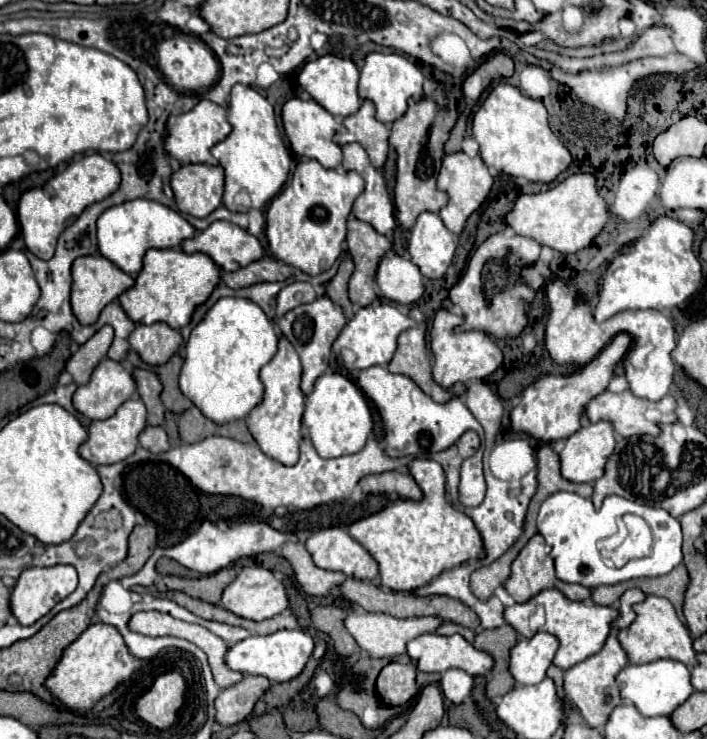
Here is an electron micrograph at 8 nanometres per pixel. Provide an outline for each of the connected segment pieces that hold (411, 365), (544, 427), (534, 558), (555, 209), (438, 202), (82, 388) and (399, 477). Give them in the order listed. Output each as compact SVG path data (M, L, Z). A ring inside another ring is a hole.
M411 309L409 317L413 319L413 325L399 335L397 341L399 345L389 363L389 371L413 379L423 393L427 393L439 403L449 401L455 395L461 395L465 385L457 385L455 389L445 391L435 383L435 379L431 377L431 361L427 357L427 347L425 347L425 331L427 331L425 315L419 309Z
M625 333L617 335L611 345L603 349L591 363L587 363L579 373L561 377L561 375L545 375L537 379L533 385L529 385L523 395L521 403L511 411L511 429L515 433L525 433L531 435L539 441L557 441L557 439L567 439L571 433L575 433L581 423L581 415L585 411L585 405L599 393L605 391L613 377L615 365L621 361L621 357L627 353L631 345L631 337Z
M537 533L523 549L521 553L517 555L517 559L513 561L513 567L511 567L511 577L503 583L503 587L507 589L507 593L517 601L517 603L525 603L529 601L533 595L541 593L543 589L559 589L565 597L573 599L573 601L589 601L591 599L591 589L583 587L583 585L571 585L571 583L563 583L557 579L555 575L555 567L553 567L553 559L551 559L551 549L549 545L545 543L545 539Z
M589 173L569 175L565 181L549 191L519 195L513 209L505 213L505 225L517 233L535 239L539 245L549 245L561 253L577 253L589 247L595 235L607 223L607 207L603 197L597 193L597 179Z
M421 97L419 101L411 99L409 109L403 117L399 117L391 127L389 143L397 151L397 185L395 185L395 207L397 221L411 229L419 213L433 211L437 213L443 205L447 205L447 195L437 189L437 173L441 169L443 145L449 139L453 125L457 123L455 109L439 109L437 101L431 97Z
M103 359L93 369L87 385L79 385L73 395L73 407L91 421L111 417L135 393L135 379L121 363Z
M399 471L367 475L359 481L359 485L361 485L363 493L397 493L399 497L415 499L415 501L419 501L423 497L415 479L411 475L399 473Z

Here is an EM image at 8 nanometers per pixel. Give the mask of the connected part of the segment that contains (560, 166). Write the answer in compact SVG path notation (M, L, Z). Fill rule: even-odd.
M499 83L489 91L485 103L473 117L473 137L481 147L483 163L511 177L551 183L571 163L569 151L549 129L549 115L545 105L523 95L509 83Z

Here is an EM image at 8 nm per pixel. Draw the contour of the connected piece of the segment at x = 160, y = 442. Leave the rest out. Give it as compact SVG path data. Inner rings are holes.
M147 425L141 435L139 435L139 445L151 453L161 453L169 449L169 441L167 441L167 433L163 431L163 427L153 427Z

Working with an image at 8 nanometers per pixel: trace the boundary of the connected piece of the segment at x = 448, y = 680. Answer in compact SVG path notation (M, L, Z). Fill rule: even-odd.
M447 669L441 675L441 691L447 701L451 703L463 703L465 697L469 697L471 687L473 687L473 677L463 673L461 669Z

